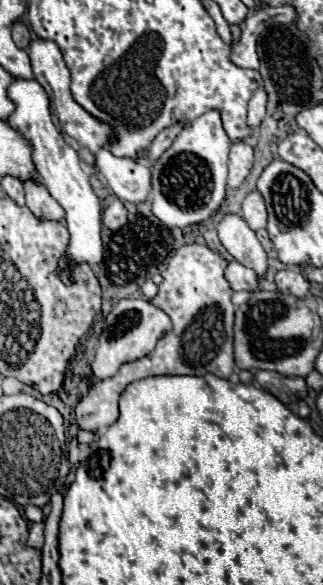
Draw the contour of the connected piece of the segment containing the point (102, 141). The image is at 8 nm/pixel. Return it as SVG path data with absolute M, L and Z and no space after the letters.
M35 40L31 42L31 46L27 48L29 52L29 58L31 58L31 66L33 66L33 74L35 74L35 80L45 88L47 96L49 96L49 102L51 102L51 118L53 118L53 124L59 128L63 140L79 154L79 158L91 166L95 166L95 154L107 146L113 138L115 138L115 132L109 124L105 124L103 120L97 120L95 116L91 116L85 108L81 108L73 96L71 96L71 90L69 90L69 70L63 62L63 56L61 56L61 50L57 48L55 42L49 42L49 40Z

